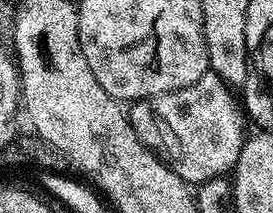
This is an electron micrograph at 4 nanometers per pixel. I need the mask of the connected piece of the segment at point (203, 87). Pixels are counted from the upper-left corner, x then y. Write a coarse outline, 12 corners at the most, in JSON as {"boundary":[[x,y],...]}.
{"boundary":[[209,69],[134,100],[140,141],[184,183],[234,172],[245,115]]}

